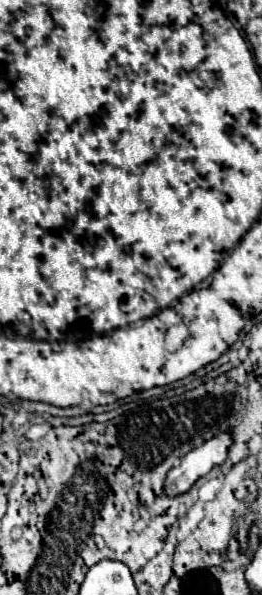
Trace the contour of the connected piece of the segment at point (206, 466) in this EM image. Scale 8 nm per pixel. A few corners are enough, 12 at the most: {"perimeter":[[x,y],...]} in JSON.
{"perimeter":[[230,434],[190,450],[168,472],[166,494],[188,492],[226,460]]}

